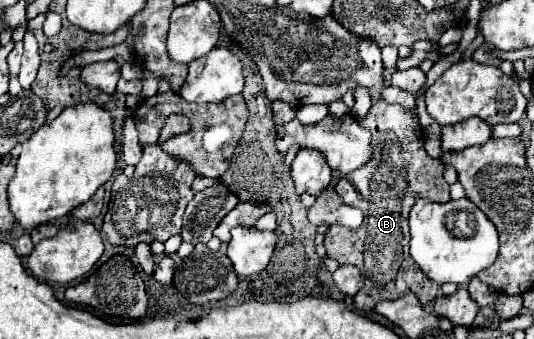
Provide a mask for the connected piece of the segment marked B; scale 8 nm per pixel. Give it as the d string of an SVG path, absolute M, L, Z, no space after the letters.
M375 102L369 108L367 116L359 124L371 132L373 156L361 166L361 170L353 170L343 180L339 180L335 190L343 198L345 204L349 204L353 208L359 208L363 212L365 220L363 220L359 230L347 230L345 226L331 226L327 230L325 242L323 242L325 248L327 248L327 256L335 258L339 264L353 264L353 266L357 266L361 270L361 274L365 278L365 286L353 298L355 306L359 310L369 314L379 300L389 300L389 298L393 300L393 298L403 296L405 292L417 294L419 302L425 306L427 302L437 298L439 284L431 282L419 270L419 266L415 266L415 260L409 254L409 210L411 210L411 206L413 206L417 196L425 196L425 198L435 200L435 202L451 200L449 184L443 178L445 166L441 164L439 158L431 158L425 152L423 142L415 134L415 130L417 130L415 118L409 112L405 112L401 106L391 106L391 104L385 104L385 102Z

